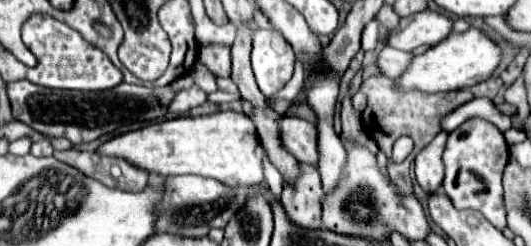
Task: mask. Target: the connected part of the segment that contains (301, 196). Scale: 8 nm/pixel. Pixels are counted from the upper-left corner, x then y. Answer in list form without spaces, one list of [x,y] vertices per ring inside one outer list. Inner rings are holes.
[[[301,164],[301,176],[295,186],[283,186],[281,204],[291,224],[303,230],[321,228],[321,200],[325,192],[317,168]]]

